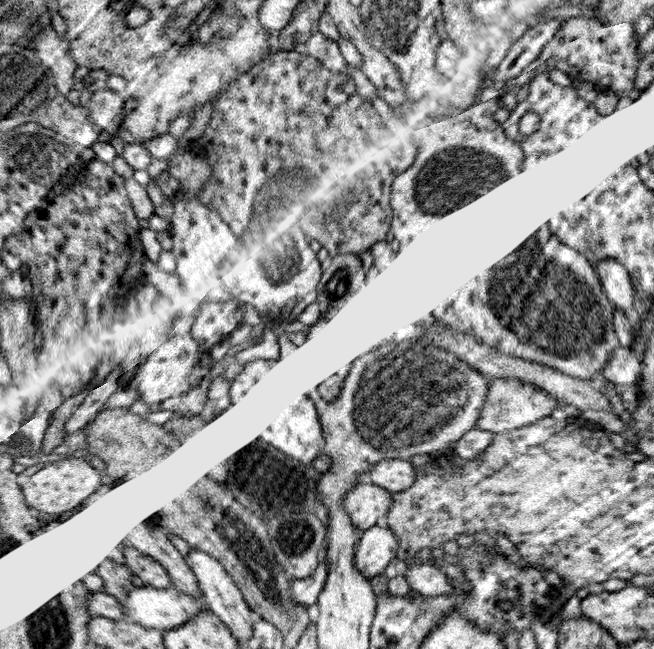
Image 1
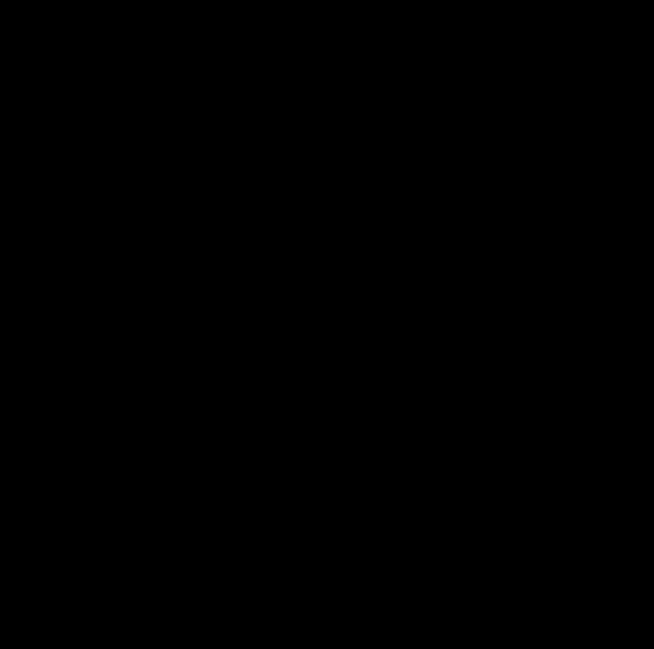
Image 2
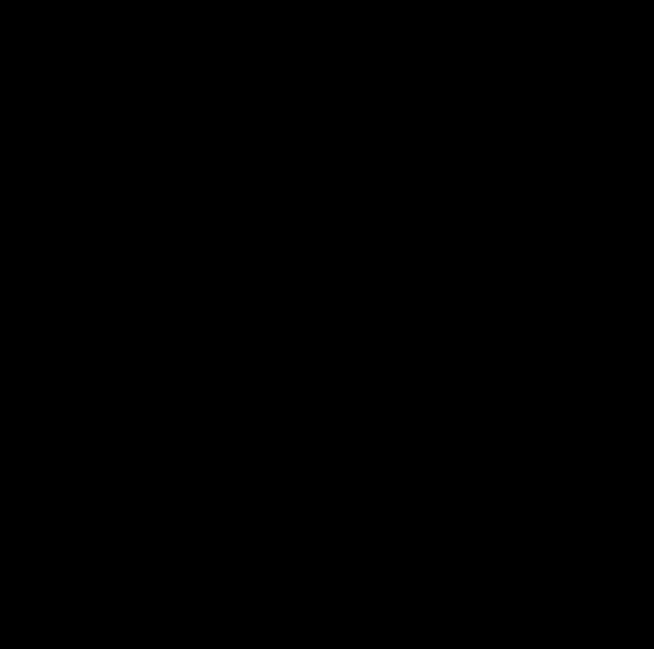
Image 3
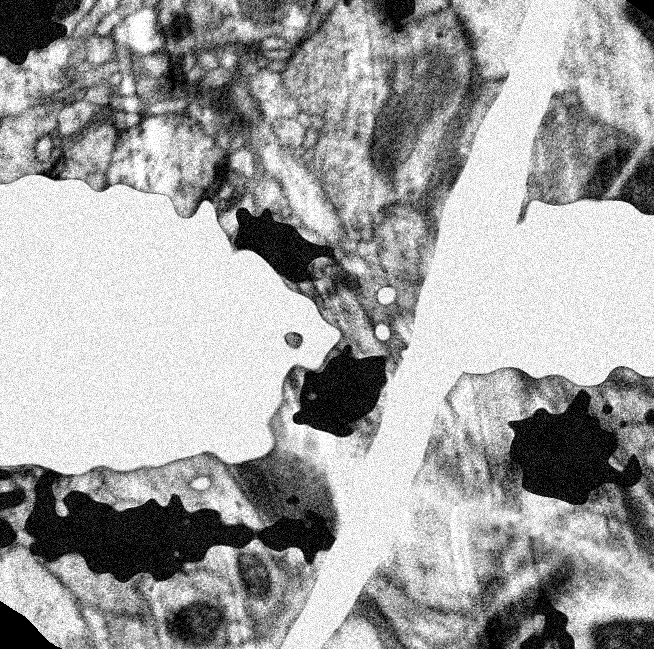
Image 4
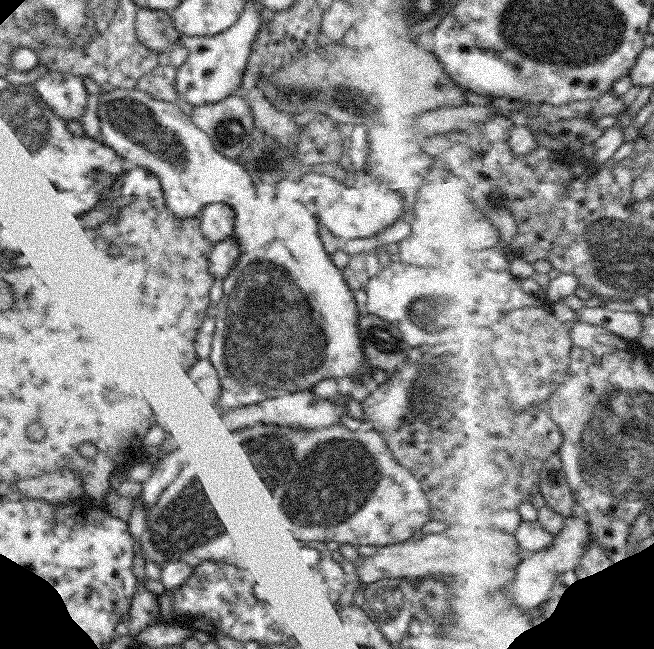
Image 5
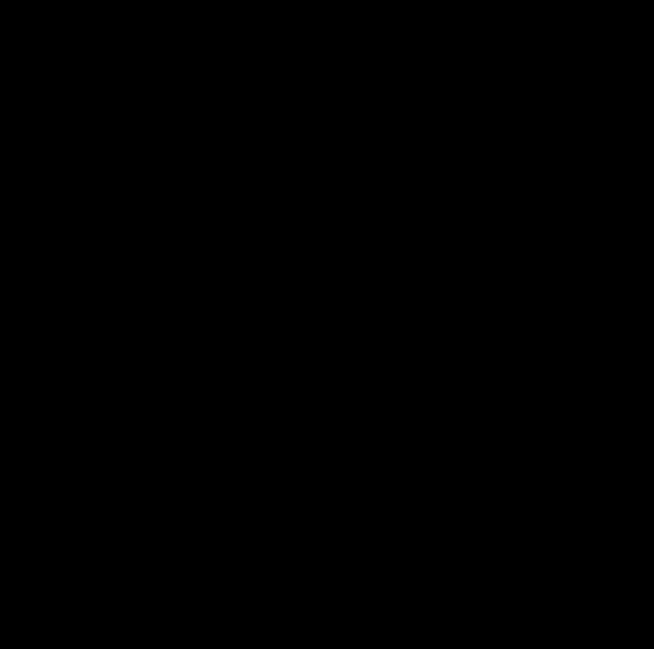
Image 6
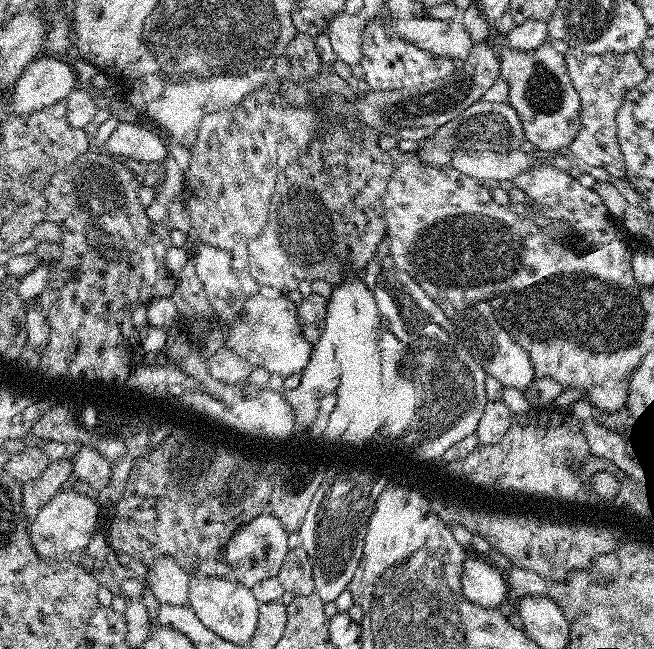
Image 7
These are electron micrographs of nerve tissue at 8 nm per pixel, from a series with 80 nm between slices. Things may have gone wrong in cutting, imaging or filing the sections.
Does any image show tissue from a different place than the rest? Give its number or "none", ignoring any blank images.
4

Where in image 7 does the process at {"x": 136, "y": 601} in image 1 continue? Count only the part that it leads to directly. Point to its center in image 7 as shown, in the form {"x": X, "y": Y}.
{"x": 258, "y": 550}

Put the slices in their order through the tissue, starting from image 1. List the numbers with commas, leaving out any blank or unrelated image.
1, 5, 7

